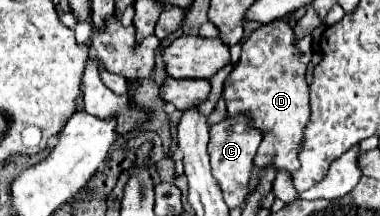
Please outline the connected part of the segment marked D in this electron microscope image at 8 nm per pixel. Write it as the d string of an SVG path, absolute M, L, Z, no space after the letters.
M275 20L271 24L259 26L241 48L243 50L241 50L239 64L231 70L231 74L223 84L223 98L227 104L227 118L245 114L253 122L253 126L263 134L263 140L255 156L255 168L251 174L251 192L255 192L263 170L273 168L277 172L279 170L295 172L299 168L299 148L303 146L303 138L305 138L303 130L311 118L309 84L305 82L305 70L307 70L307 64L311 62L313 46L311 46L311 36L297 40L295 30L287 20Z

